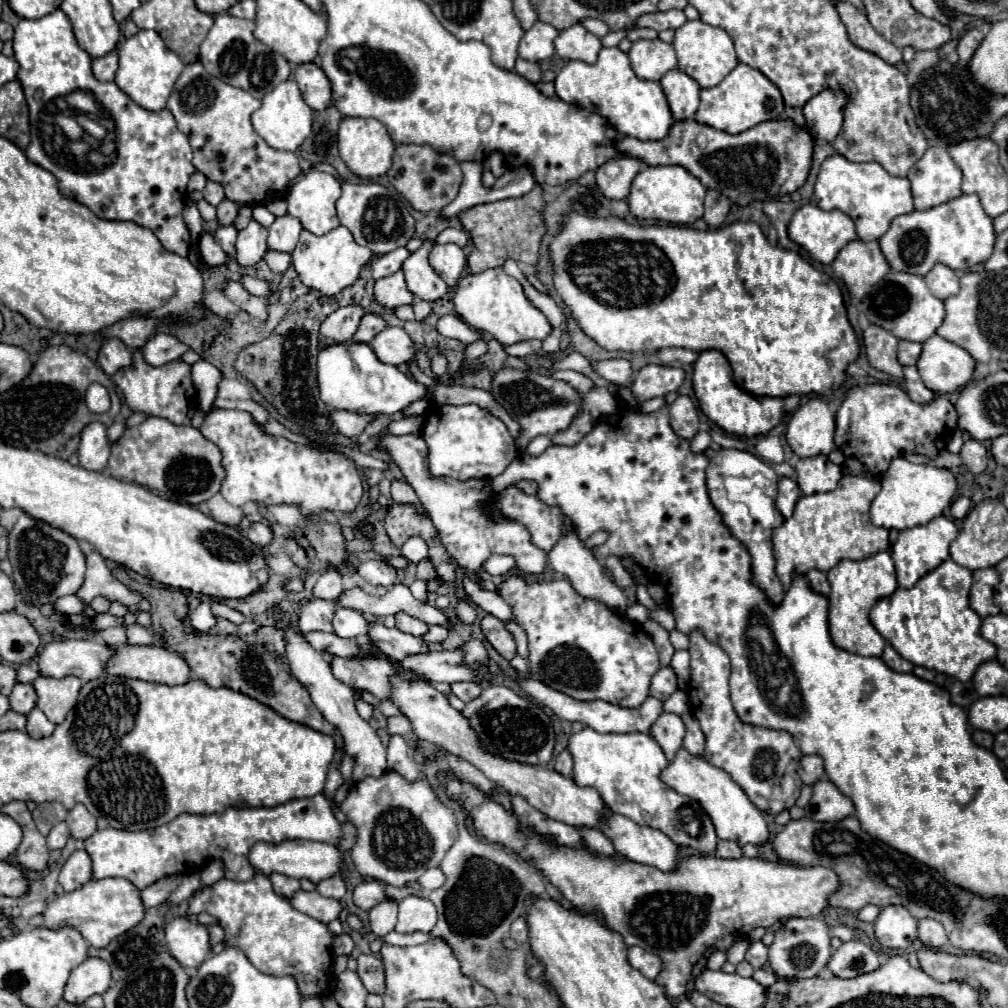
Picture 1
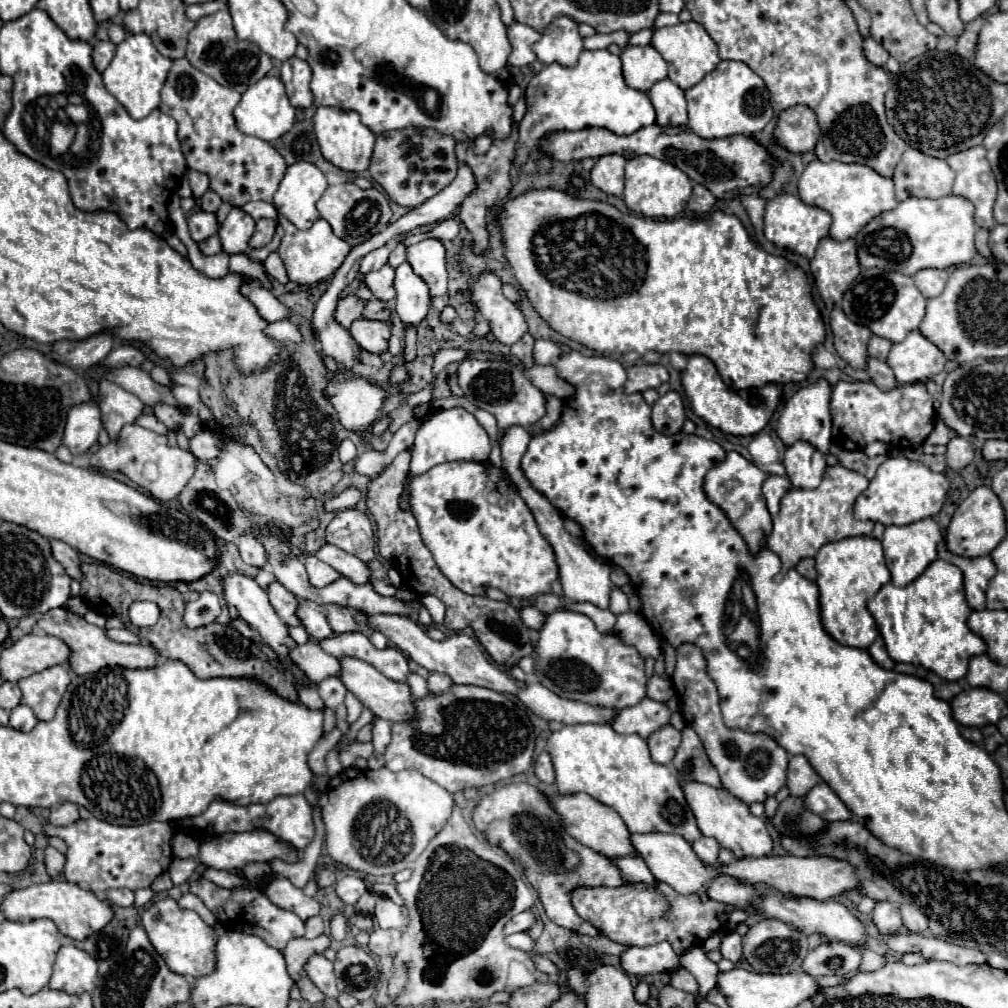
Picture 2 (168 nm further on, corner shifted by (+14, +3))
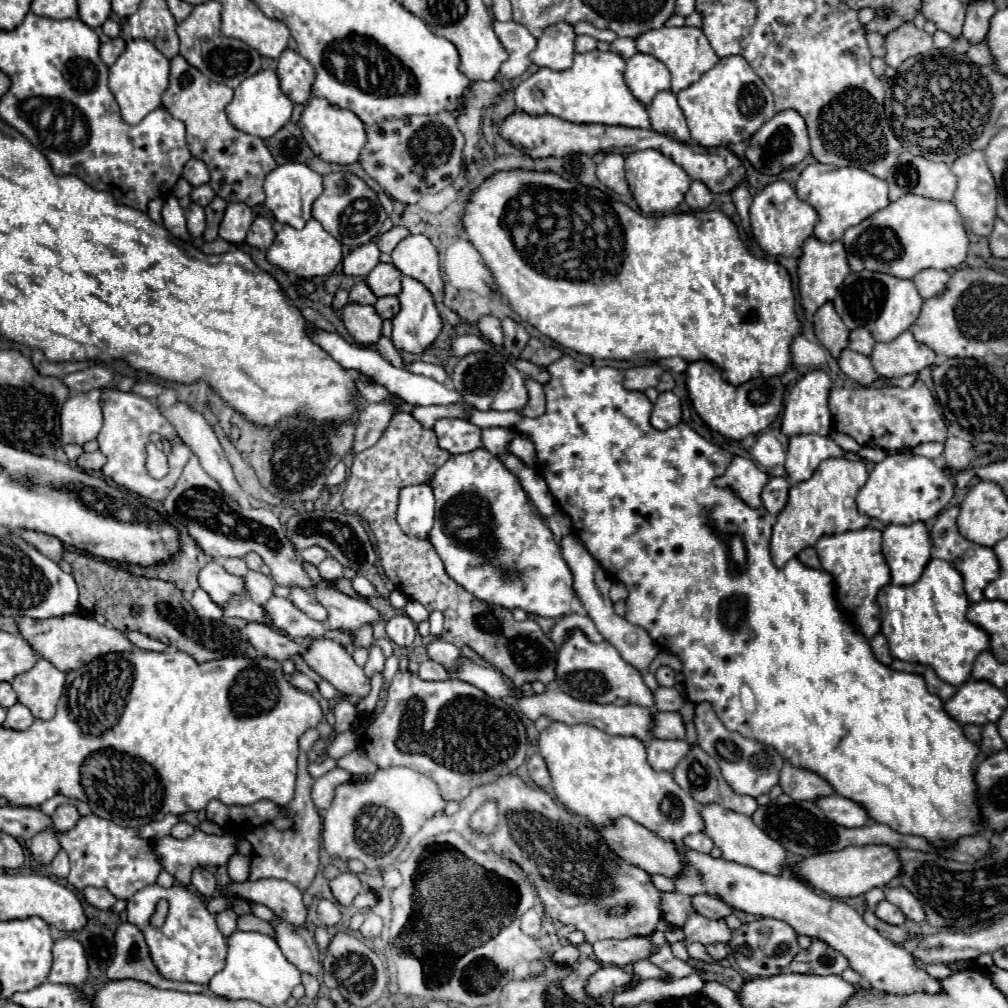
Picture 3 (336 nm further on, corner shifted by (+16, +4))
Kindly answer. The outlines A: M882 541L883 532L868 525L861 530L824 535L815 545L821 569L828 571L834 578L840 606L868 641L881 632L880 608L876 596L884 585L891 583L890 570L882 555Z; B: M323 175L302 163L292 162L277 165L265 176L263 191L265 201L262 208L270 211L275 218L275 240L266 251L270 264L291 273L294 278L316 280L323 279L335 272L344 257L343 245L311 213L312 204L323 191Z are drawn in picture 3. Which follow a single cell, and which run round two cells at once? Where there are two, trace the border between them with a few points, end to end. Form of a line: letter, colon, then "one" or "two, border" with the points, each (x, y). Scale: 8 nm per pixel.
A: one
B: two, border (312, 216), (299, 229), (285, 223), (276, 224)

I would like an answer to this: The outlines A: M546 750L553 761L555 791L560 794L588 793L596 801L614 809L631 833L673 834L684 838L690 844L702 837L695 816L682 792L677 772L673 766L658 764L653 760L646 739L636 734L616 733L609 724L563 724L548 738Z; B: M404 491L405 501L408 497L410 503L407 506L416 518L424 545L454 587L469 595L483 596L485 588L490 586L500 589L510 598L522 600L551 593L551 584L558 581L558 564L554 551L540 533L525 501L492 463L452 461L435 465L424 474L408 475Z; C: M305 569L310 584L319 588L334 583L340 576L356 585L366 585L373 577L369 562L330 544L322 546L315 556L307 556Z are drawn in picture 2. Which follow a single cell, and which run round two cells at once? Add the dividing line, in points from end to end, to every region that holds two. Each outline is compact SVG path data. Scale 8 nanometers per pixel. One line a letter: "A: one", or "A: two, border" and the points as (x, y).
A: one
B: one
C: two, border (315, 555), (319, 560), (329, 564), (341, 575)

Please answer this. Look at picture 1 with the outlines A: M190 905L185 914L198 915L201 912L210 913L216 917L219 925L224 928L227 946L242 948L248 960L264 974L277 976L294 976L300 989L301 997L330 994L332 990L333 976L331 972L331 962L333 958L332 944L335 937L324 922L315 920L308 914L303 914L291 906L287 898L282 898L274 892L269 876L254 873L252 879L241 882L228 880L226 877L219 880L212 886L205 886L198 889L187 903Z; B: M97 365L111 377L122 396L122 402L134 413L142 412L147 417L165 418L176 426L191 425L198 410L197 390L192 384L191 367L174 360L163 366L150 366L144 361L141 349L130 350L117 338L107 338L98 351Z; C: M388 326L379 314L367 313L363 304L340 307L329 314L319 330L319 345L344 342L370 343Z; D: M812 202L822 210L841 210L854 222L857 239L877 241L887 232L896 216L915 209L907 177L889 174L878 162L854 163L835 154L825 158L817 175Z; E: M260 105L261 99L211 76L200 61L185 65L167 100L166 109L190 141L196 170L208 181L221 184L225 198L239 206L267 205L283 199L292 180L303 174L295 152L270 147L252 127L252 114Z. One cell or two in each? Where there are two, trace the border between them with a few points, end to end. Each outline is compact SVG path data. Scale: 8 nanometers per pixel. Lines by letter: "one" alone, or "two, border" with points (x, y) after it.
A: one
B: two, border (133, 351), (132, 363), (128, 367), (118, 369), (111, 377)
C: two, border (367, 313), (360, 320), (352, 336), (353, 340)
D: one
E: one

